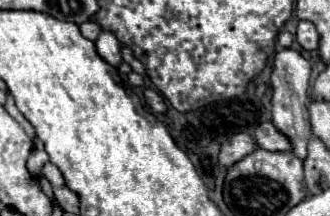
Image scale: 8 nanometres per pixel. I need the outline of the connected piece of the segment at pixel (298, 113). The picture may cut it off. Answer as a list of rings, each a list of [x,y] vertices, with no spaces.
[[[281,49],[281,51],[275,53],[273,69],[271,69],[273,125],[293,141],[293,151],[301,159],[305,159],[307,141],[311,137],[311,125],[309,125],[309,113],[307,113],[309,77],[311,77],[311,65],[299,51],[295,51],[295,49]]]

